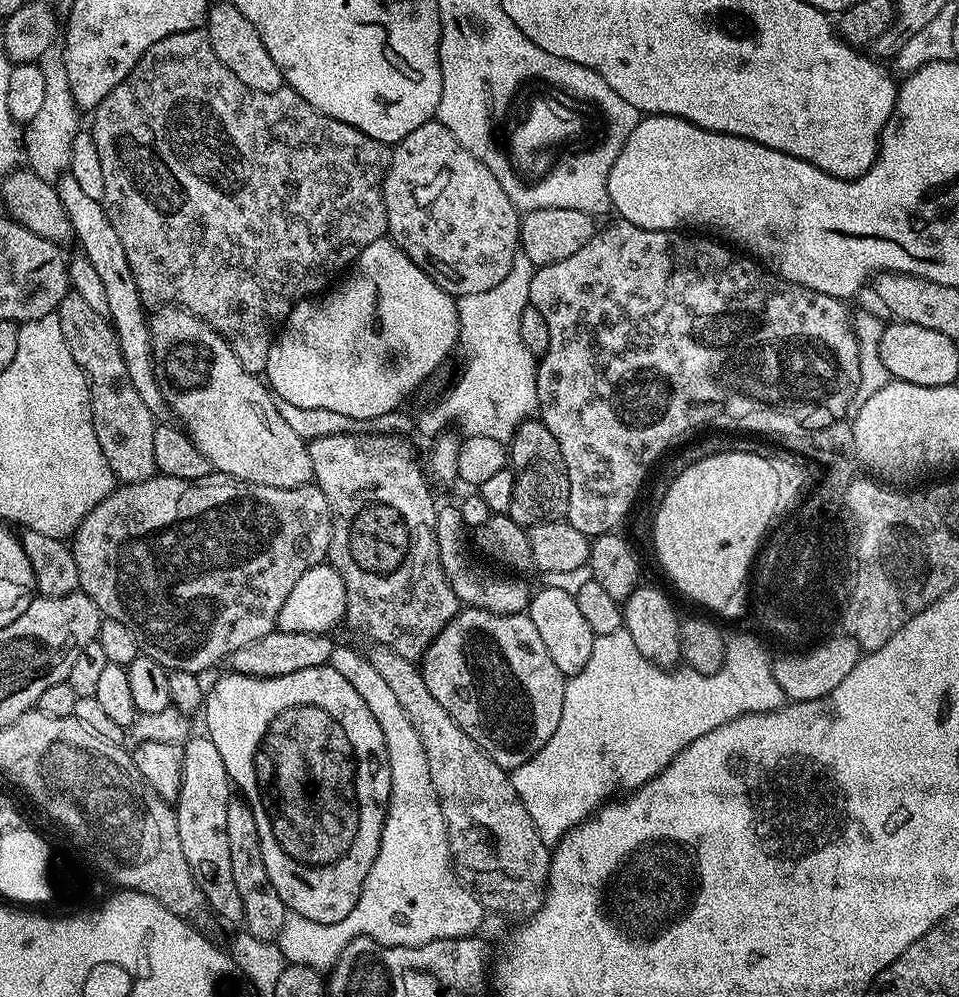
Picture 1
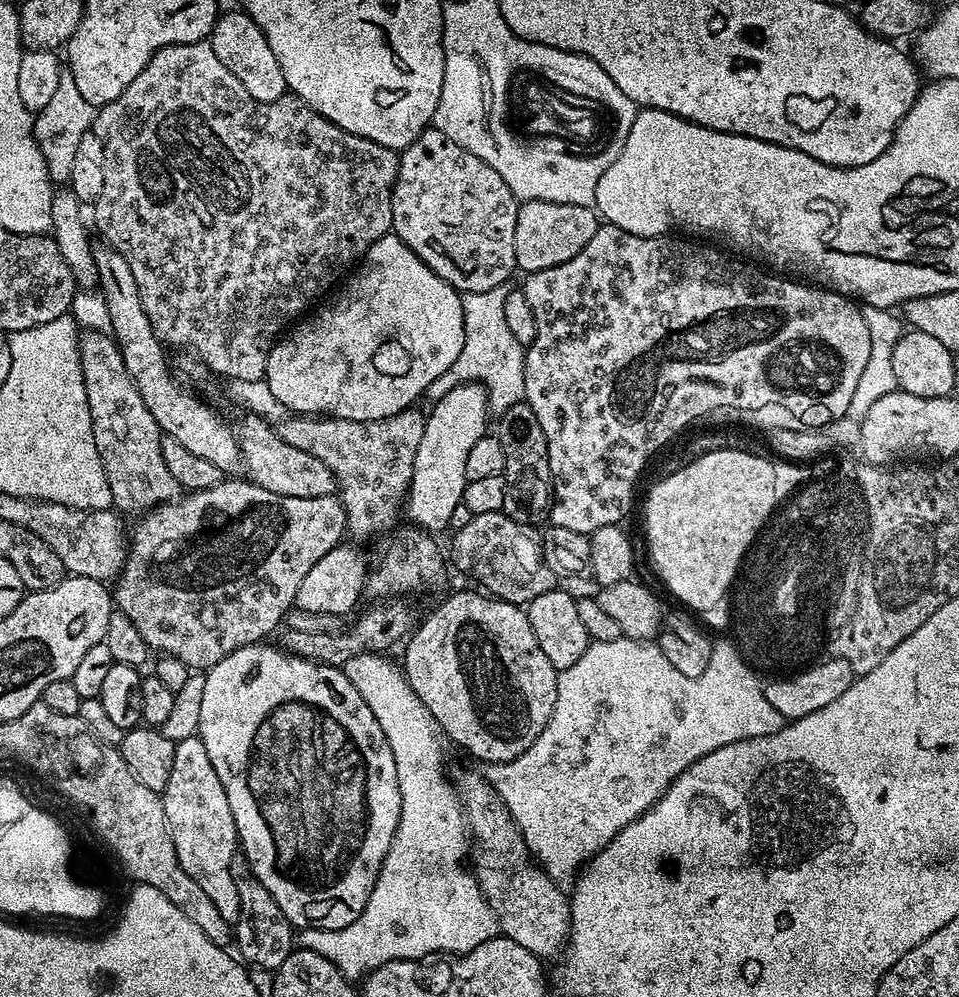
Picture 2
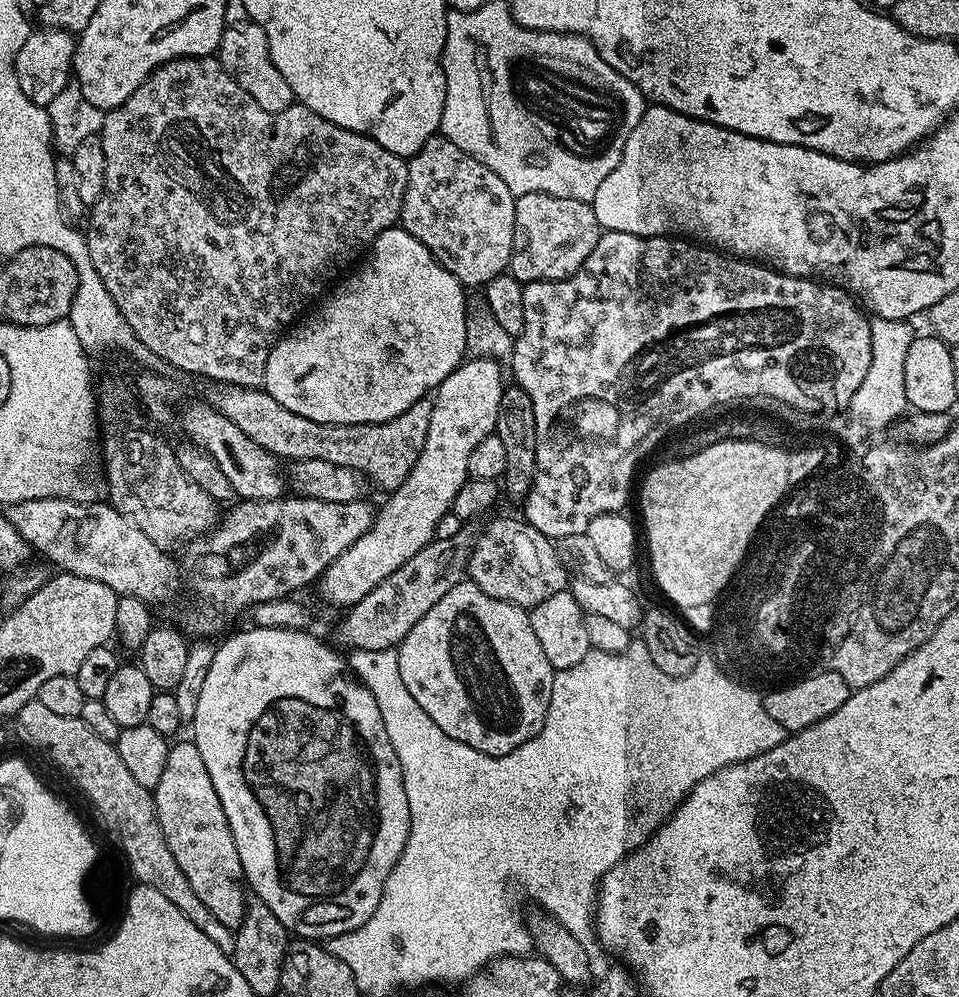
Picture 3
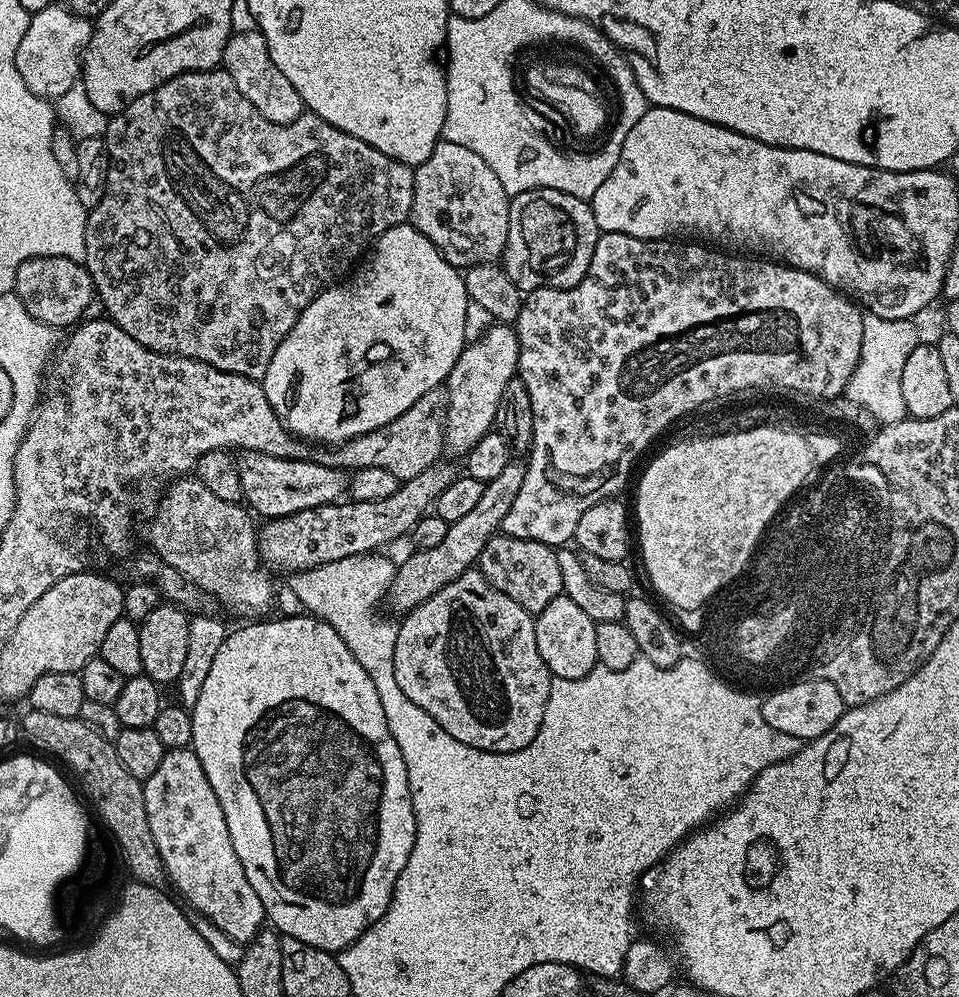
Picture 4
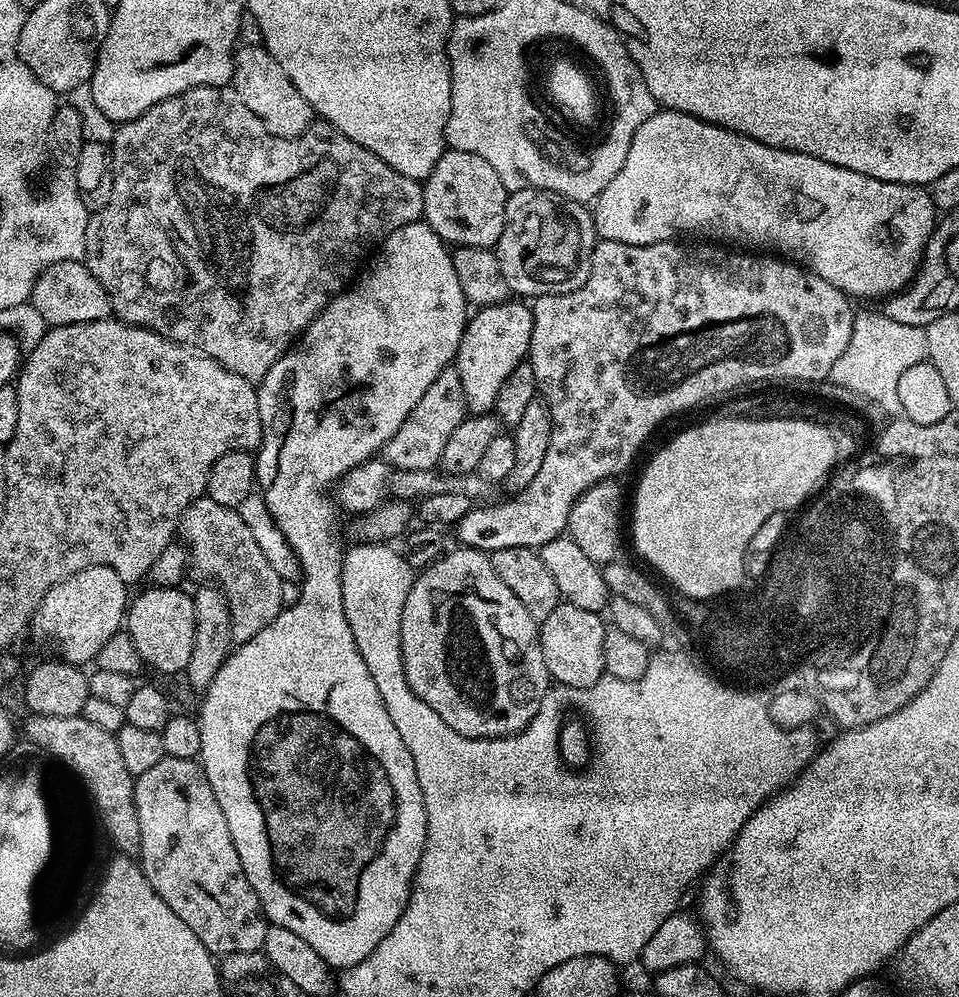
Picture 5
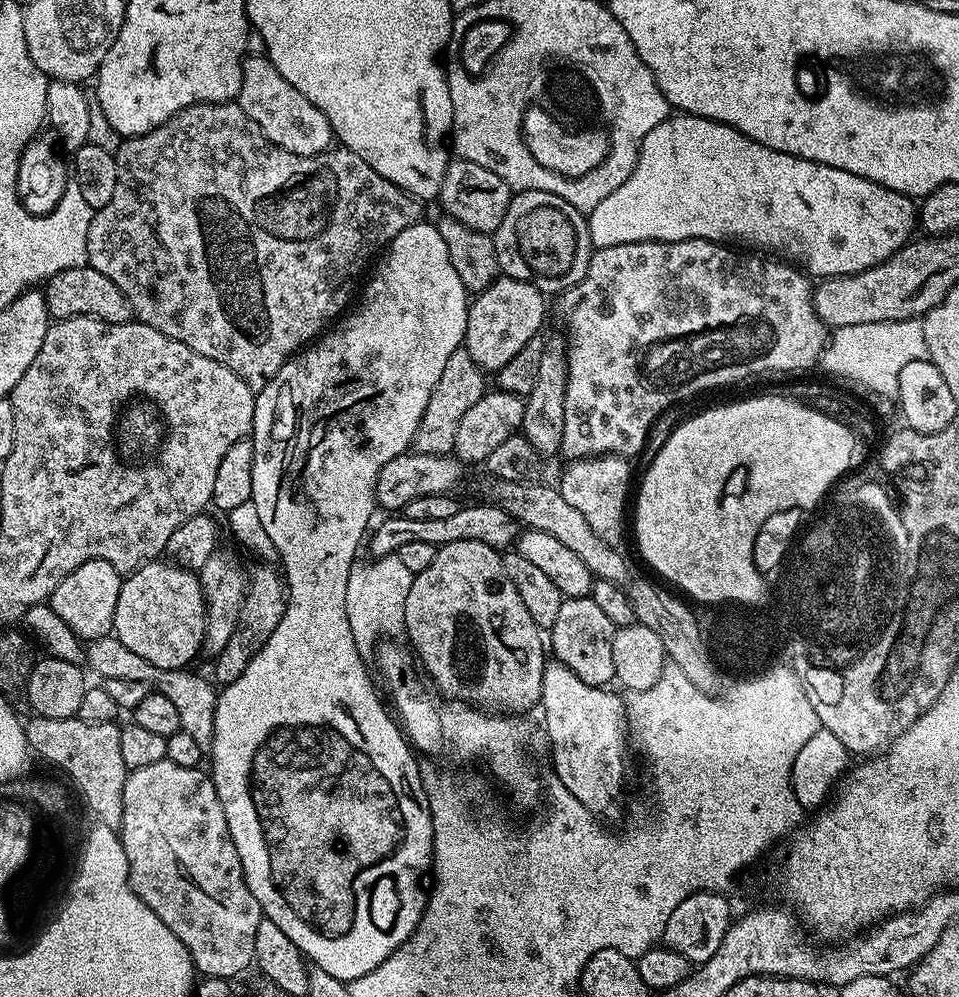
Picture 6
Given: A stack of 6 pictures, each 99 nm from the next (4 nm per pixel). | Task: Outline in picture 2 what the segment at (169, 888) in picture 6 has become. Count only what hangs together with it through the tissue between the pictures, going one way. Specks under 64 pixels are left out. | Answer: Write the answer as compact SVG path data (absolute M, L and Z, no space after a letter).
M199 735L182 738L176 742L174 750L174 766L170 766L170 779L162 793L166 822L170 830L170 838L174 842L174 850L178 850L178 862L182 862L182 870L202 886L202 890L214 902L218 914L226 918L226 922L235 925L238 922L238 886L234 886L234 874L230 874L230 862L238 854L238 839L234 814L230 814L230 802L226 798L226 790L218 778L210 754L206 754L206 746L200 741Z

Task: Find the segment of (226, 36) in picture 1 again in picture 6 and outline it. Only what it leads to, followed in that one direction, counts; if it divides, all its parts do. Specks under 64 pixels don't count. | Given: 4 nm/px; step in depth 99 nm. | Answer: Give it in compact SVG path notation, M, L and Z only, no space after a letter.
M245 55L238 103L247 116L258 122L262 134L266 134L270 142L282 146L282 150L290 150L290 154L313 156L333 147L334 133L326 114L322 114L306 94L294 90L294 86L278 74L267 55Z

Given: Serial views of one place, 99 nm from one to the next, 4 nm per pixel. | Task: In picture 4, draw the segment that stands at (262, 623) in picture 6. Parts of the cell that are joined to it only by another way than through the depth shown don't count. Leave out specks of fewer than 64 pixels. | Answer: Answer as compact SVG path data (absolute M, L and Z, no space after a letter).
M192 474L173 479L163 489L158 503L160 505L148 524L151 551L155 552L162 562L174 566L174 570L178 570L178 574L182 574L189 584L198 586L206 594L215 597L223 607L225 604L230 611L248 616L244 618L263 617L267 613L264 611L272 604L273 577L269 569L262 566L258 528L257 525L252 525L253 517L249 509L243 503L222 502L222 498L216 497L211 490L206 490L206 486L202 486L202 482Z

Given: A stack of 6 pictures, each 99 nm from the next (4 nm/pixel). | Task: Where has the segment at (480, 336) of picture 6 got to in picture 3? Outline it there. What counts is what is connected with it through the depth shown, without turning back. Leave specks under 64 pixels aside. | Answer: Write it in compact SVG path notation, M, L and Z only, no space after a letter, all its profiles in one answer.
M478 356L465 359L435 389L430 414L430 430L426 430L426 446L414 462L414 470L387 497L378 515L373 519L370 530L354 542L347 550L342 550L334 562L320 575L318 588L324 591L328 600L336 604L351 606L357 604L374 586L378 586L398 566L406 566L418 550L429 544L436 534L438 522L447 512L452 511L454 494L470 479L468 463L470 453L476 449L482 438L493 435L498 422L498 405L506 387L501 365L487 357Z

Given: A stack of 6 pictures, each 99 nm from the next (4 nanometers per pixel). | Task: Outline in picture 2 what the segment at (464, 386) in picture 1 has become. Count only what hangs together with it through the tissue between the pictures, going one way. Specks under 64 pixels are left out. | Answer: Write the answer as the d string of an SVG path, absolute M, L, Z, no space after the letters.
M466 292L460 297L464 315L464 341L462 354L454 361L454 366L442 374L442 378L428 387L426 396L429 401L442 399L454 386L459 384L480 384L488 395L488 406L493 413L499 414L510 410L510 406L521 403L525 394L525 345L522 345L510 334L506 326L506 314L503 310L496 312L496 317L480 316L484 312L483 292Z

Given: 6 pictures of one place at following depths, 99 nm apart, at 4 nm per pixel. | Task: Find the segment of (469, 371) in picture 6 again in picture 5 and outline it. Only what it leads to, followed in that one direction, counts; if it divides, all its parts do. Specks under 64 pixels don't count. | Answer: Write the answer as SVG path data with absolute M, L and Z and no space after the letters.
M455 366L444 368L442 374L438 374L438 378L434 378L434 382L430 382L430 390L426 390L426 394L422 394L418 406L414 406L414 410L410 410L406 422L402 422L402 426L398 426L398 434L394 434L394 438L390 438L384 444L382 458L396 470L436 468L442 458L442 450L446 446L446 441L450 438L450 434L454 434L454 429L461 424L467 412L468 403L462 388L462 378L458 376L458 370Z

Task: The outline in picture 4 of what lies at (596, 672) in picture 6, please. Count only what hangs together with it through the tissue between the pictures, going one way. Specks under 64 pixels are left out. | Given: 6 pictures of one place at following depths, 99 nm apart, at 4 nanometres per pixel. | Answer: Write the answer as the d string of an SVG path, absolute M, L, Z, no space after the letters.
M561 595L546 606L546 610L535 613L536 625L534 626L534 638L538 642L538 654L542 654L542 662L551 670L553 677L557 680L584 680L586 674L593 672L598 666L598 645L596 629L597 623L590 618L590 614L584 613L570 598Z

